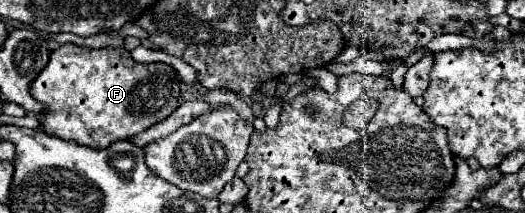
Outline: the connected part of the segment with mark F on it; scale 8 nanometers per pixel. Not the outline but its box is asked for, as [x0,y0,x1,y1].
[31,43,181,147]

